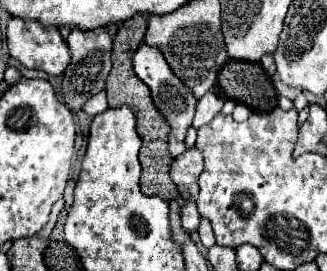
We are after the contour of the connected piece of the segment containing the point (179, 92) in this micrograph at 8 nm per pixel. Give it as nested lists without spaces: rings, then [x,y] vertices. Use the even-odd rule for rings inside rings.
[[[141,43],[141,47],[135,51],[133,55],[133,69],[135,73],[141,77],[141,81],[151,89],[151,95],[153,95],[153,103],[155,107],[163,113],[163,117],[167,119],[169,127],[171,127],[171,133],[169,133],[169,151],[173,157],[179,157],[183,151],[185,151],[185,145],[183,145],[183,139],[185,139],[185,133],[187,129],[191,127],[191,119],[193,119],[193,113],[195,113],[195,97],[193,93],[173,75],[173,71],[169,69],[163,53],[159,53],[157,47],[149,47],[145,43]]]

